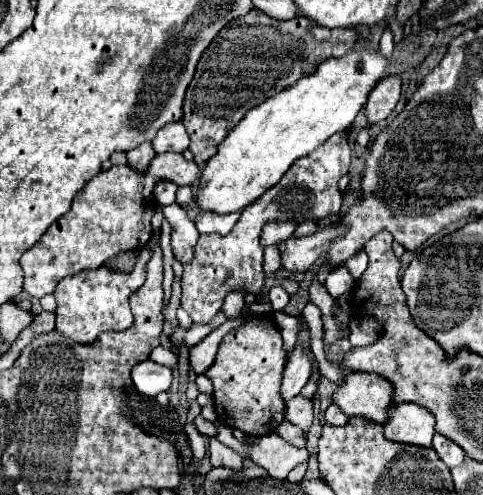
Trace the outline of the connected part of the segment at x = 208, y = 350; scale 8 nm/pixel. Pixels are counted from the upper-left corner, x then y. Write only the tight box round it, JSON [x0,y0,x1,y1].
[188,316,245,374]

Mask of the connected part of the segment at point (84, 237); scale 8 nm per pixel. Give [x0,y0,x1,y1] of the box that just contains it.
[20,152,198,298]

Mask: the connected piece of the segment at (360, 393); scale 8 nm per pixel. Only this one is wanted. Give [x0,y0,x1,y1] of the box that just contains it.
[332,372,392,422]

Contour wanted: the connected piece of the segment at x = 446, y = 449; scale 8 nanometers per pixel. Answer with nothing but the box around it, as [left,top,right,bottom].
[432,434,466,468]

